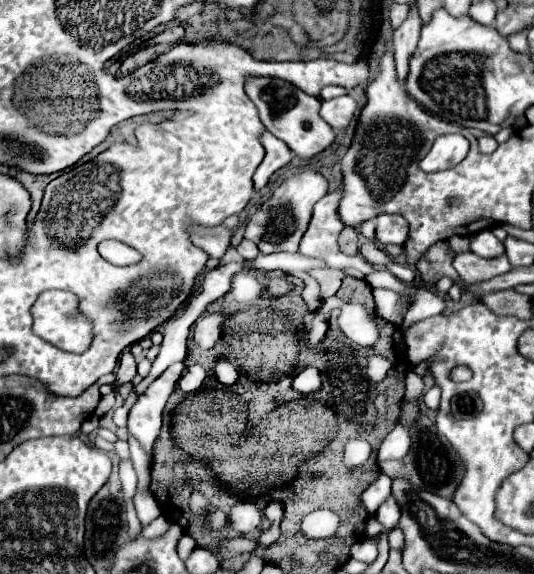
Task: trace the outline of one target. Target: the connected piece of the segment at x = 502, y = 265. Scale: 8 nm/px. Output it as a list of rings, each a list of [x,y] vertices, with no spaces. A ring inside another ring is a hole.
[[[466,252],[466,254],[458,254],[454,258],[454,268],[460,274],[460,278],[466,284],[470,284],[470,282],[482,282],[486,278],[506,274],[512,266],[510,266],[506,256],[486,260],[486,258],[480,258],[480,256],[472,254],[472,252]]]

